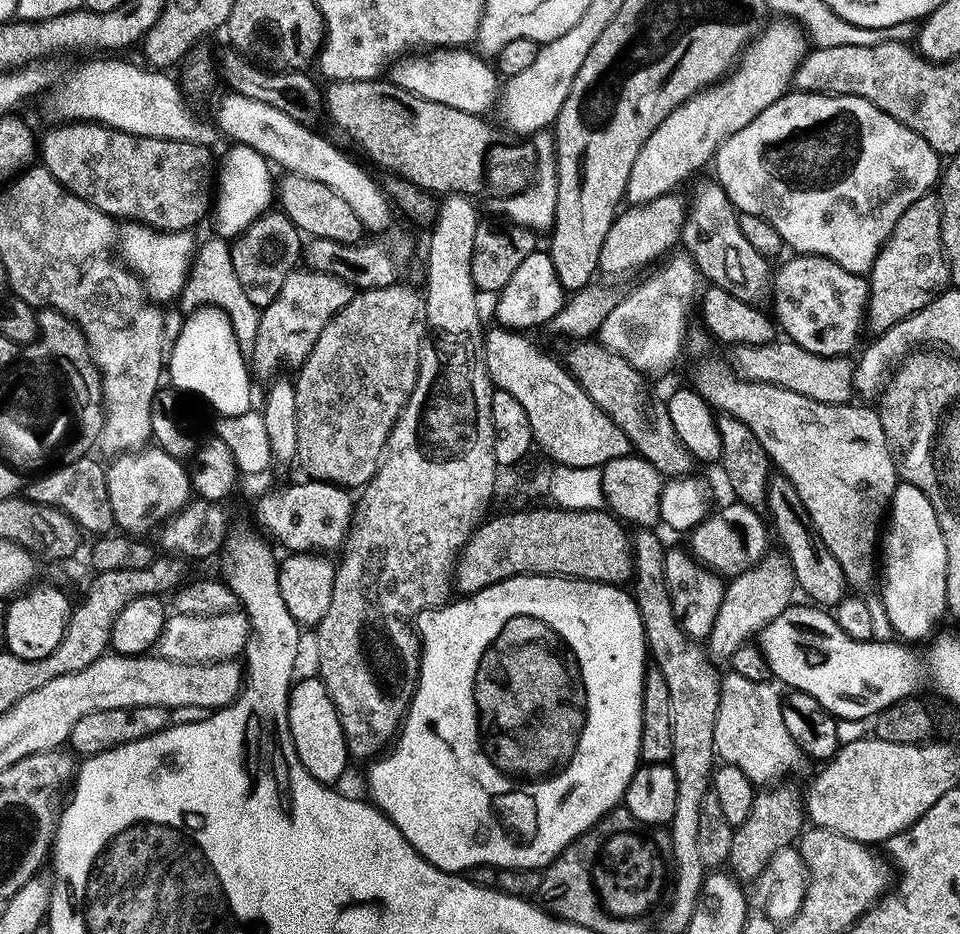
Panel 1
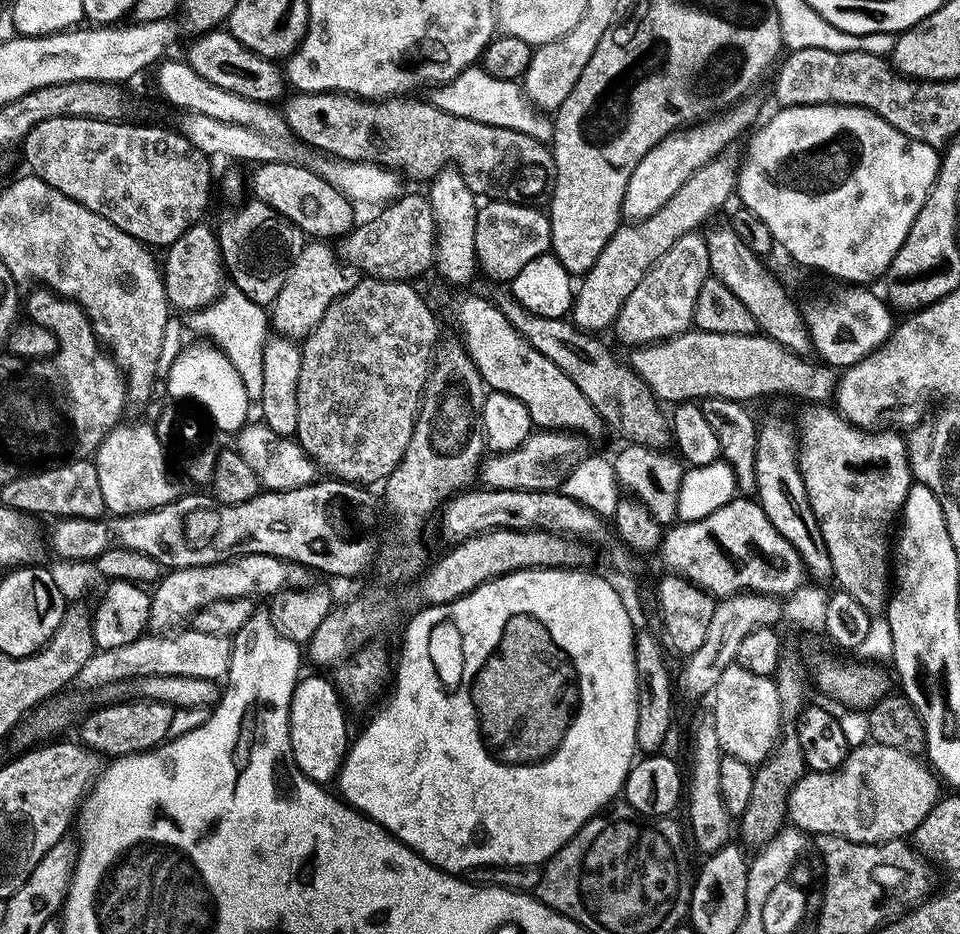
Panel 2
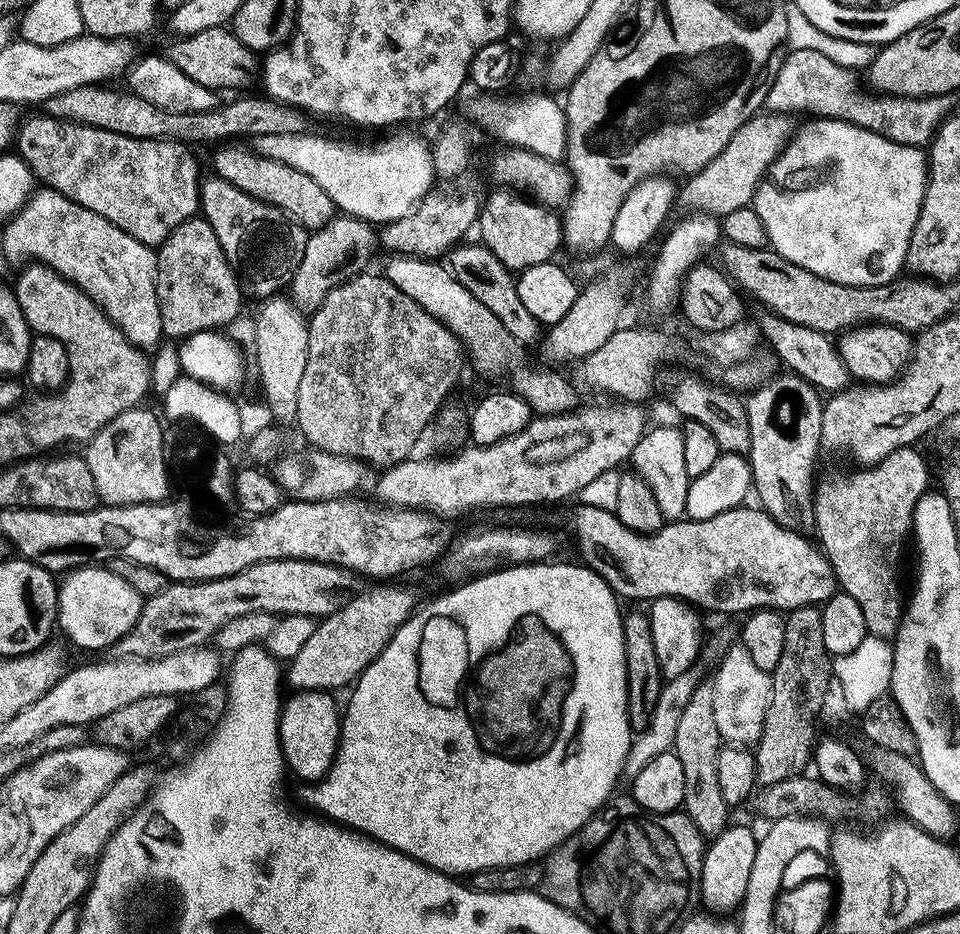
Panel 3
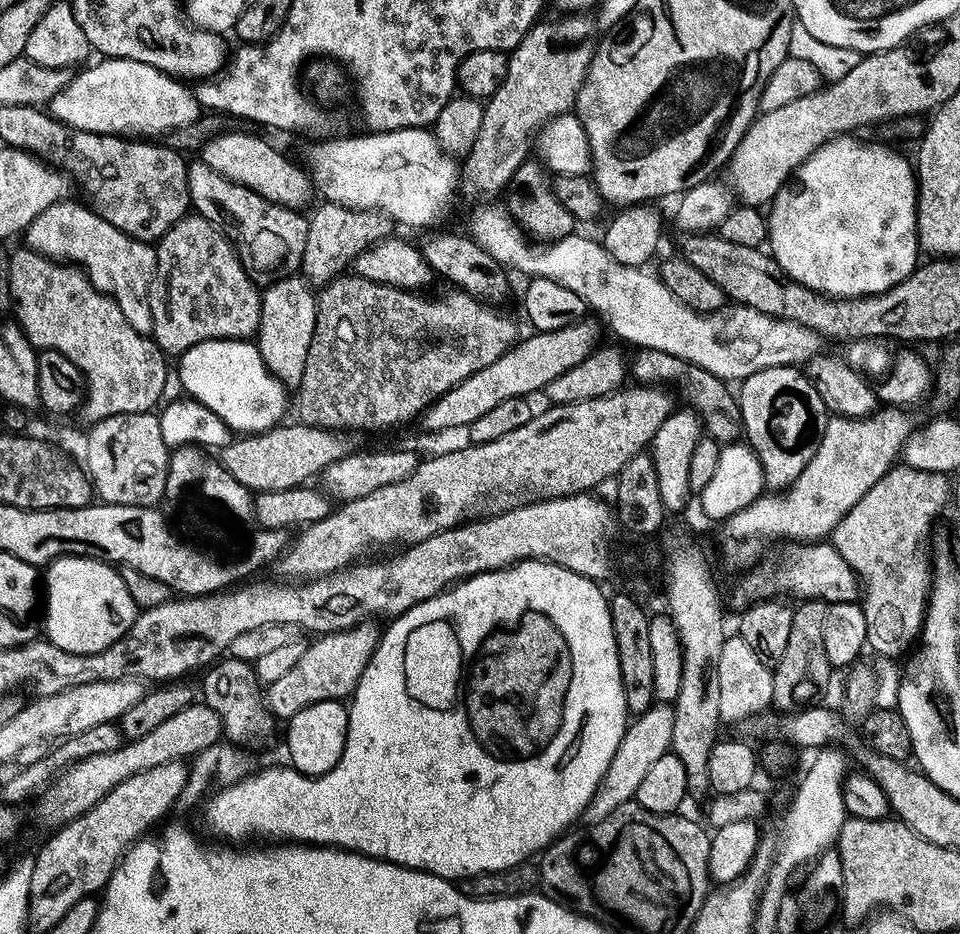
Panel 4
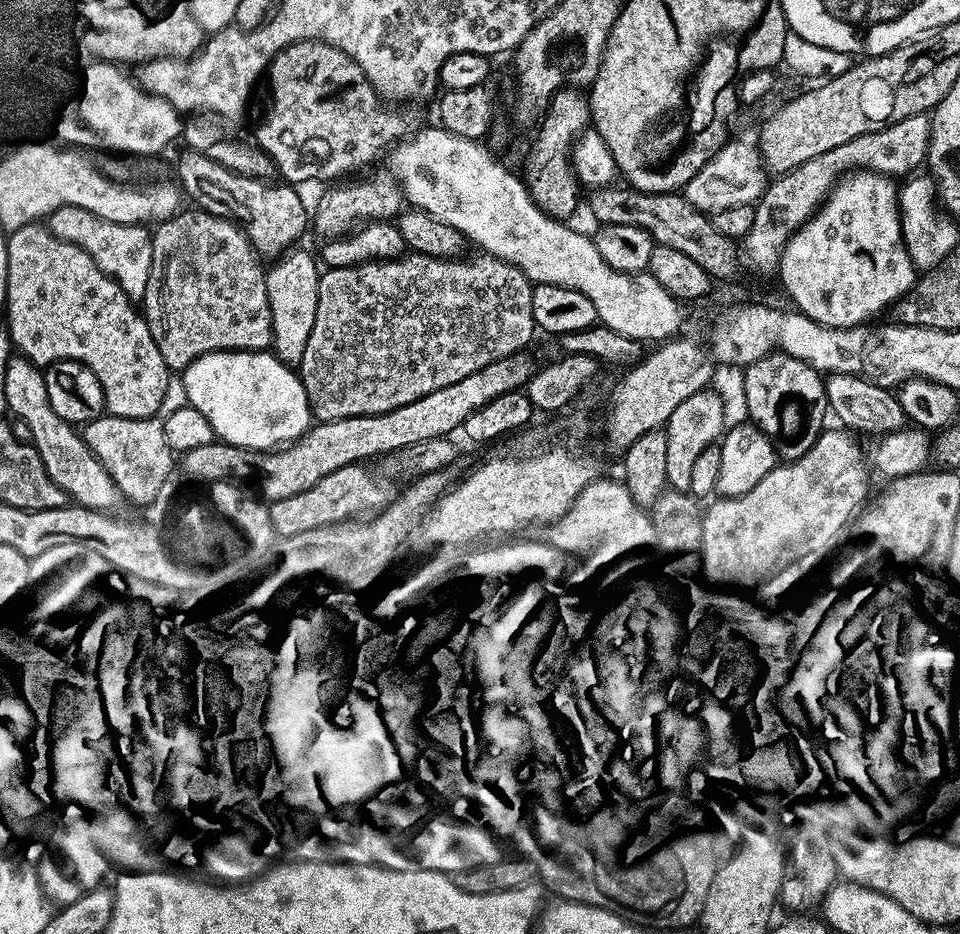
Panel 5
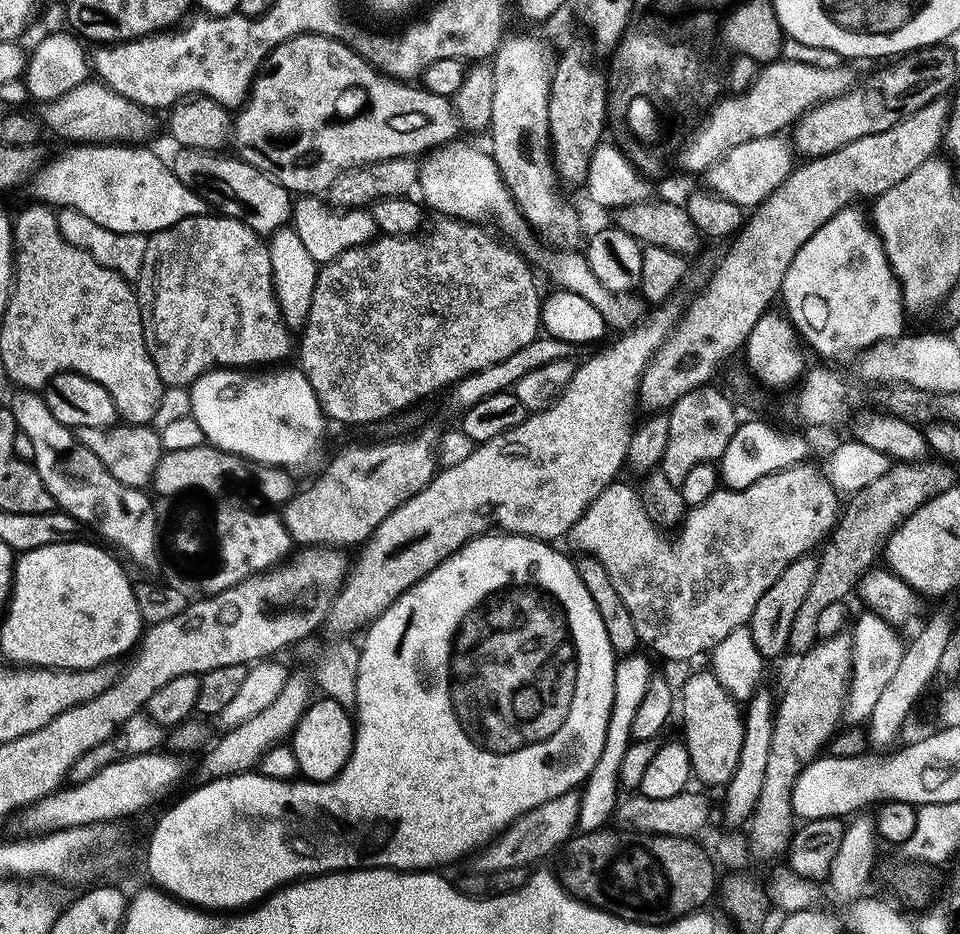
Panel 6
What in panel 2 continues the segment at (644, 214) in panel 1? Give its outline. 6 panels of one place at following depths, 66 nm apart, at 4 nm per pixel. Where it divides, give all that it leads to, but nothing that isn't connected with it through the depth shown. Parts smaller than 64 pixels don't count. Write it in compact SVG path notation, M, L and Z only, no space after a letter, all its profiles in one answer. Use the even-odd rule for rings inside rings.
M728 155L715 156L709 164L702 166L693 176L686 178L686 182L682 182L678 194L674 194L674 198L670 198L670 202L666 202L666 206L659 208L650 218L625 223L617 228L610 238L610 242L606 242L606 246L602 246L602 254L598 254L598 262L594 262L594 266L584 273L574 292L570 320L581 333L600 334L603 328L611 329L616 323L626 298L630 297L634 286L638 286L638 282L642 282L642 278L652 269L654 262L658 262L658 258L662 258L662 254L666 254L666 250L670 250L670 246L674 246L674 242L678 242L678 238L682 238L687 232L697 231L701 227L700 223L703 225L709 221L712 218L710 216L718 211L731 196L733 199L736 192L738 160Z

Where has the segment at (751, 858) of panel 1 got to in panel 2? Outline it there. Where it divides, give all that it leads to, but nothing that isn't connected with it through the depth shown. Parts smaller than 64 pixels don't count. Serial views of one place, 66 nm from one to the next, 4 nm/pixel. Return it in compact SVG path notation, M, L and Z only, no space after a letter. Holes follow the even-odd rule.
M785 731L777 741L776 747L773 748L771 754L763 763L757 765L757 768L754 770L750 802L748 802L748 806L746 806L743 813L739 815L738 818L738 836L740 832L740 836L743 840L741 843L745 847L750 848L750 846L754 846L753 848L761 848L785 827L788 820L786 806L789 792L791 792L791 788L801 780L807 770L802 746L800 746L795 731Z

